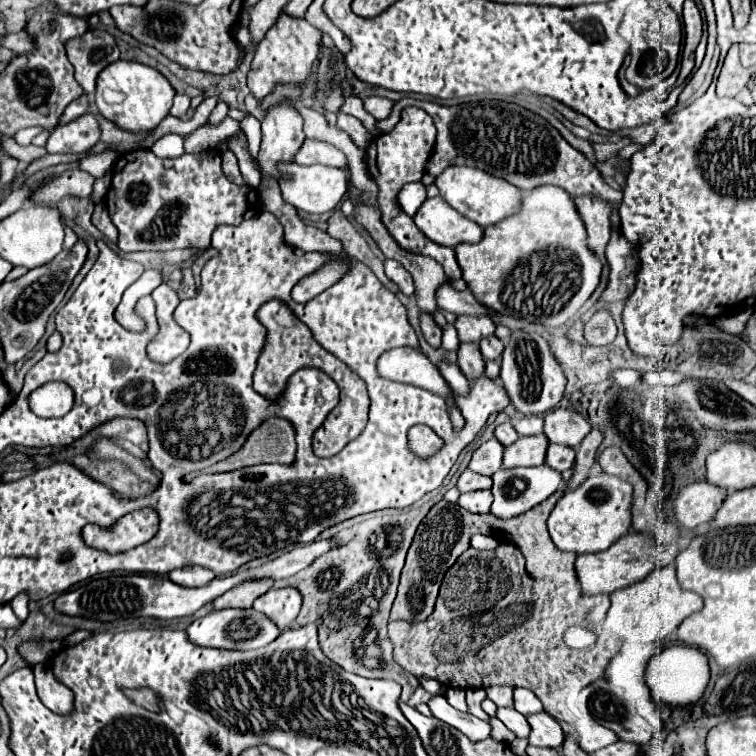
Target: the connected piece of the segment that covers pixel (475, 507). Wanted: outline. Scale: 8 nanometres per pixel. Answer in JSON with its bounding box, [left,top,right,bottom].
[459,490,493,514]

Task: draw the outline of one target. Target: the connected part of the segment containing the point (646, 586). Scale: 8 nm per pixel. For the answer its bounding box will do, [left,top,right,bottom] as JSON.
[607,566,703,644]

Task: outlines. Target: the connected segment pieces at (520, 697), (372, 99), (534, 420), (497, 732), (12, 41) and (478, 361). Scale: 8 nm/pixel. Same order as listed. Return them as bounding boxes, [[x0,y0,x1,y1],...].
[[513,688,543,716],[363,96,393,120],[513,416,543,436],[489,718,515,744],[1,32,37,56],[457,342,485,382]]

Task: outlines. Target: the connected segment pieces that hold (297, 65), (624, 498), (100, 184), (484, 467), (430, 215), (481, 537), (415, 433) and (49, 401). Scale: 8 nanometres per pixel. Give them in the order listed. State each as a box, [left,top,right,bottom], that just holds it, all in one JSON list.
[[247,14,321,100],[547,472,633,554],[91,174,111,202],[469,438,505,476],[415,196,483,246],[471,534,497,550],[409,426,441,458],[29,382,73,418]]

